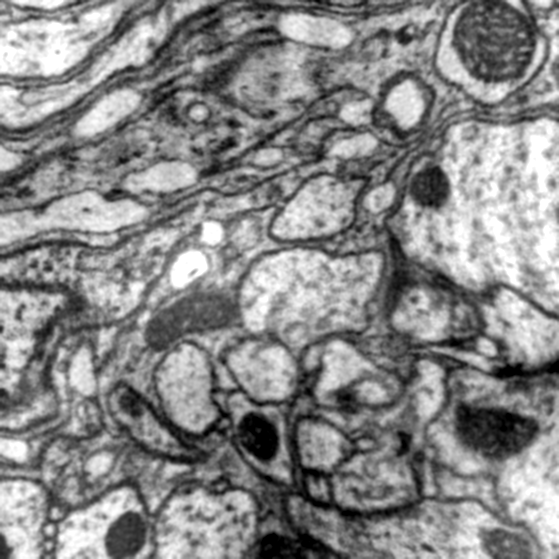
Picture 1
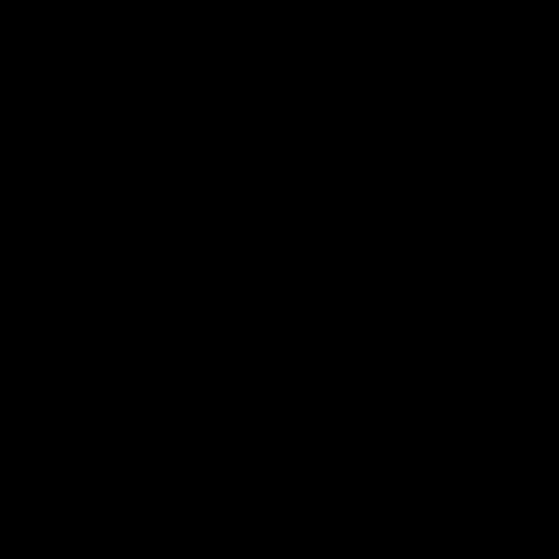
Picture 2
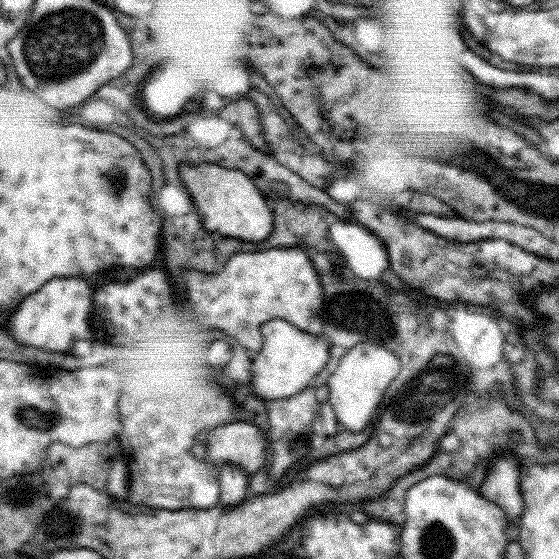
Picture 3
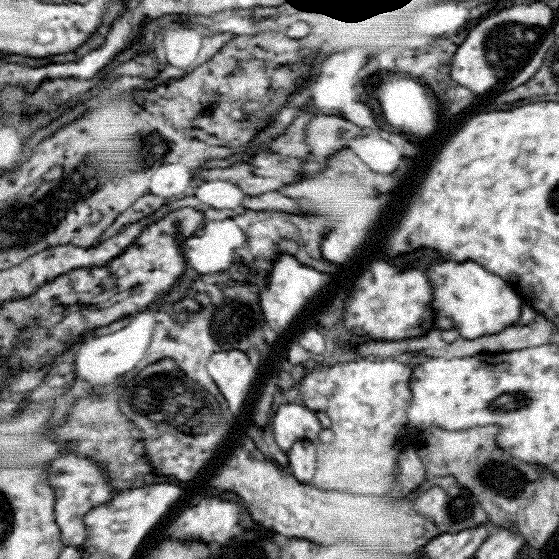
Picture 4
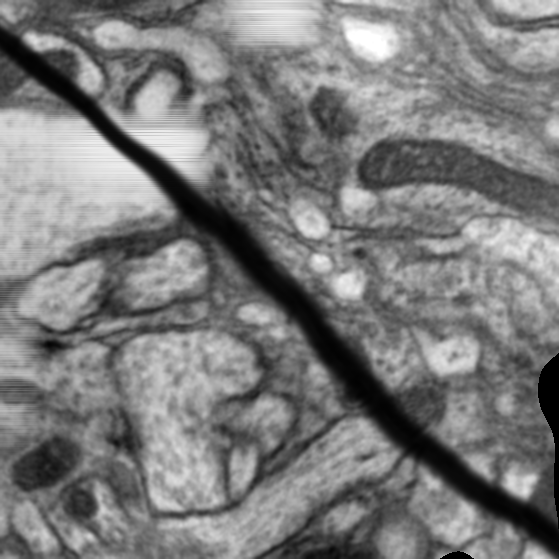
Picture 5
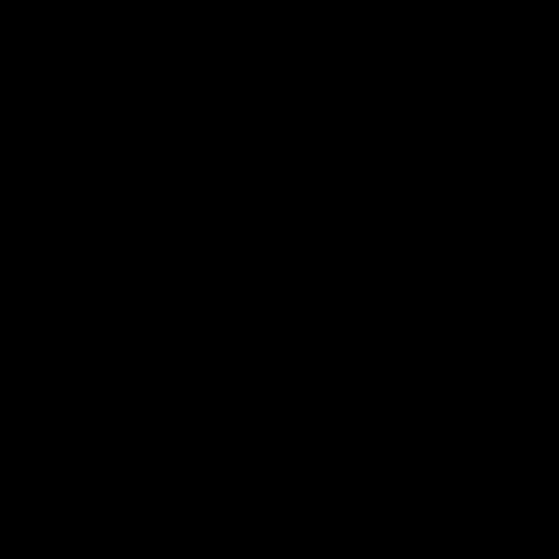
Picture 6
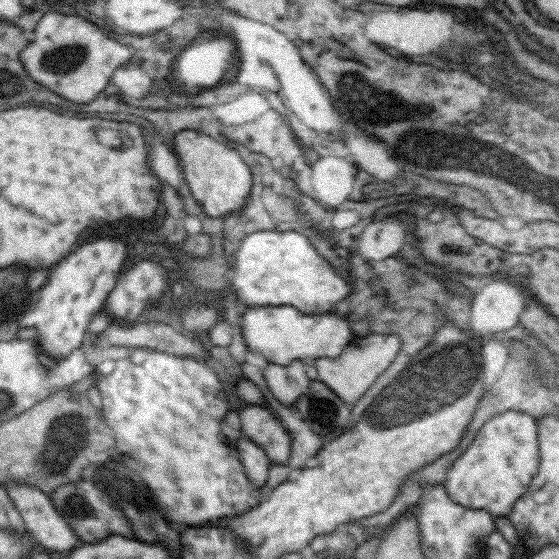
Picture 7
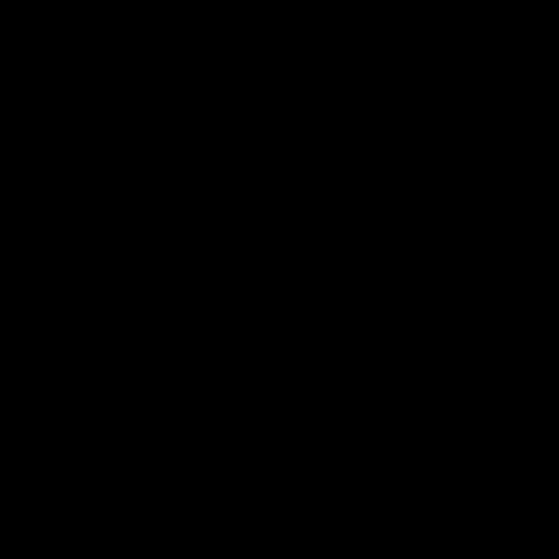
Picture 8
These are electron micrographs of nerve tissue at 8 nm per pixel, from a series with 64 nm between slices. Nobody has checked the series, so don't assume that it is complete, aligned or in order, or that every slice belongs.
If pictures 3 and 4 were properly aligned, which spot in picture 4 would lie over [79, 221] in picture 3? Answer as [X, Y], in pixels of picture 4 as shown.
[447, 205]

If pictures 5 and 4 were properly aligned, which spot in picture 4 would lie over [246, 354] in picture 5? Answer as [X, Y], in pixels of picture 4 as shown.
[311, 376]

